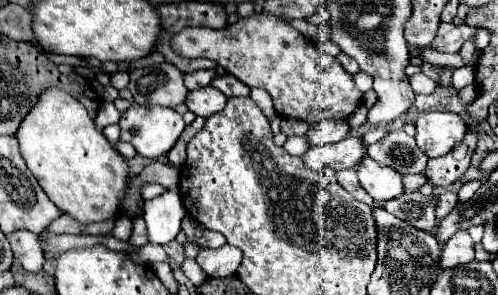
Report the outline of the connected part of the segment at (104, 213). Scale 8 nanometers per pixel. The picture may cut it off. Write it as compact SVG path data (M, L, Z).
M54 86L44 90L22 118L16 138L28 170L62 212L82 224L102 222L118 212L128 182L128 164L68 92Z

